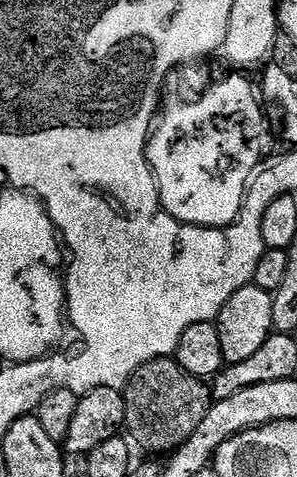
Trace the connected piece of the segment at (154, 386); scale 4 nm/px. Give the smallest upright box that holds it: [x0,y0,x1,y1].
[122,358,213,454]

